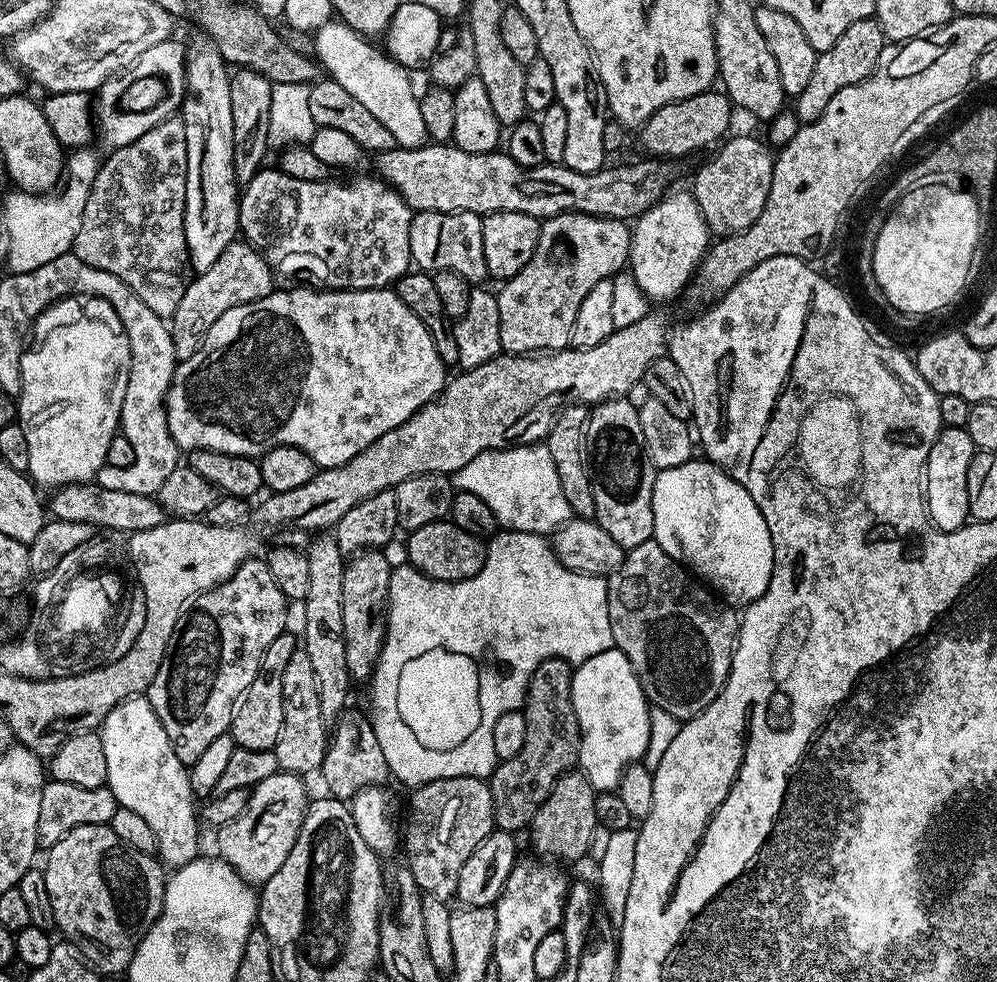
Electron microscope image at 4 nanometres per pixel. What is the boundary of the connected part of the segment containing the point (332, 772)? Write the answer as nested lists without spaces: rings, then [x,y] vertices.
[[[355,706],[345,708],[336,721],[319,775],[324,776],[327,795],[345,802],[351,801],[355,793],[363,788],[383,785],[384,779],[389,779],[386,757],[382,755],[382,746],[378,746],[378,734],[374,734],[371,719],[365,713],[363,716]]]

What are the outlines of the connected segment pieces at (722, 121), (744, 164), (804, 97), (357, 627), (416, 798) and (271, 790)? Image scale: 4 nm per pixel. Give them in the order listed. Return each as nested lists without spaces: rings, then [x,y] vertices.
[[[716,91],[699,92],[690,98],[675,100],[658,109],[638,132],[641,146],[648,151],[645,153],[656,158],[688,156],[691,152],[706,147],[708,140],[723,141],[729,135],[728,127],[732,124],[734,105],[723,91]]]
[[[734,136],[725,139],[717,147],[721,148],[697,170],[690,185],[709,233],[716,238],[733,236],[749,228],[758,214],[762,214],[770,194],[773,149],[763,139],[760,141],[752,136]]]
[[[869,18],[862,22],[854,22],[830,50],[819,53],[814,62],[814,75],[806,85],[806,90],[794,98],[794,115],[800,119],[801,125],[813,124],[815,120],[830,106],[830,98],[838,94],[845,86],[854,86],[866,79],[871,72],[876,71],[876,63],[884,53],[886,41],[884,32],[880,29],[875,19]]]
[[[365,550],[347,561],[342,578],[342,634],[346,638],[346,666],[353,681],[367,681],[380,661],[384,632],[388,628],[386,609],[391,568],[380,550]]]
[[[455,776],[423,784],[411,796],[408,825],[402,829],[402,850],[408,855],[408,869],[424,896],[451,901],[466,858],[494,831],[491,787],[478,776]]]
[[[282,771],[276,772],[264,780],[259,780],[248,792],[248,801],[243,810],[230,822],[221,824],[215,829],[216,848],[220,851],[217,852],[219,859],[228,863],[249,886],[262,886],[267,880],[274,878],[274,874],[278,874],[282,862],[286,862],[290,850],[294,850],[294,838],[298,838],[298,830],[302,826],[310,803],[308,788],[304,783],[306,783],[305,777],[296,776],[293,772]]]

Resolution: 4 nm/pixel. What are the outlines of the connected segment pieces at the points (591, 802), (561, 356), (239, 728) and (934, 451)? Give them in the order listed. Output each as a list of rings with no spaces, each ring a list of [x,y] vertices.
[[[573,770],[561,775],[555,786],[551,788],[546,802],[539,807],[530,825],[528,834],[537,850],[535,853],[541,857],[556,860],[559,860],[558,858],[580,859],[589,850],[594,832],[599,827],[596,816],[596,796],[597,793],[590,786],[583,772]]]
[[[655,314],[644,316],[638,322],[634,322],[634,326],[626,326],[625,328],[617,328],[610,334],[610,338],[606,338],[606,342],[598,342],[598,346],[590,346],[589,348],[573,348],[571,346],[560,349],[559,352],[545,352],[543,354],[501,354],[495,356],[490,362],[486,362],[482,366],[474,366],[467,370],[457,371],[457,376],[447,381],[440,393],[434,397],[429,404],[422,406],[420,411],[415,412],[410,419],[402,422],[402,426],[394,426],[394,430],[386,430],[386,434],[382,434],[382,438],[378,438],[370,446],[366,446],[366,450],[362,450],[358,454],[354,454],[354,458],[350,458],[350,462],[346,462],[337,468],[325,468],[317,471],[314,478],[310,478],[310,482],[298,486],[295,490],[286,490],[285,492],[274,492],[265,495],[264,505],[253,514],[252,520],[256,524],[277,524],[277,529],[284,530],[289,526],[295,526],[301,529],[315,530],[332,530],[335,529],[336,523],[342,518],[342,514],[354,510],[354,506],[358,506],[358,502],[362,502],[366,498],[370,498],[379,492],[387,492],[395,490],[402,482],[406,482],[406,478],[414,478],[418,474],[426,474],[427,472],[442,472],[451,474],[462,470],[462,466],[466,466],[466,462],[470,462],[473,458],[478,458],[478,454],[490,451],[491,448],[506,448],[515,445],[517,442],[522,444],[535,444],[543,441],[547,437],[548,431],[551,430],[554,418],[560,415],[562,409],[568,407],[569,404],[587,404],[595,406],[601,400],[609,398],[623,397],[630,390],[630,386],[641,383],[644,379],[644,371],[647,370],[648,364],[654,362],[658,357],[665,355],[668,347],[669,333],[664,332],[664,320]]]
[[[285,630],[270,642],[264,652],[258,674],[254,682],[244,691],[236,711],[232,714],[230,735],[237,748],[246,750],[273,750],[278,742],[278,730],[282,730],[282,674],[286,671],[286,662],[290,662],[290,654],[298,650],[298,640]]]
[[[941,427],[934,446],[928,452],[926,469],[926,503],[928,519],[941,532],[953,532],[969,523],[968,499],[966,498],[966,474],[972,457],[978,449],[973,444],[967,428]]]

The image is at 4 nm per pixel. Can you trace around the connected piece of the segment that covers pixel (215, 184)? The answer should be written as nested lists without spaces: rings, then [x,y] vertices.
[[[197,34],[186,44],[186,63],[184,66],[184,102],[182,119],[186,130],[186,150],[188,151],[188,169],[186,170],[186,206],[184,207],[184,233],[188,243],[188,263],[193,273],[210,270],[222,250],[237,239],[240,232],[240,194],[234,174],[234,118],[230,111],[230,75],[229,65],[225,64],[218,46],[209,36]]]

